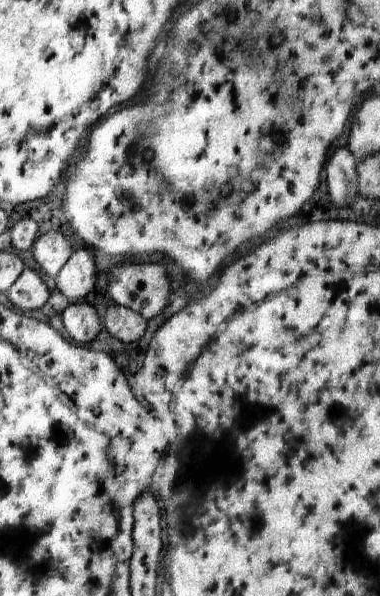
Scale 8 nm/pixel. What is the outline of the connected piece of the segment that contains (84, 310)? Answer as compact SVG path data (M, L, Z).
M77 301L63 311L62 321L67 333L77 343L93 341L102 328L101 317L97 317L97 311L91 305L77 303Z

